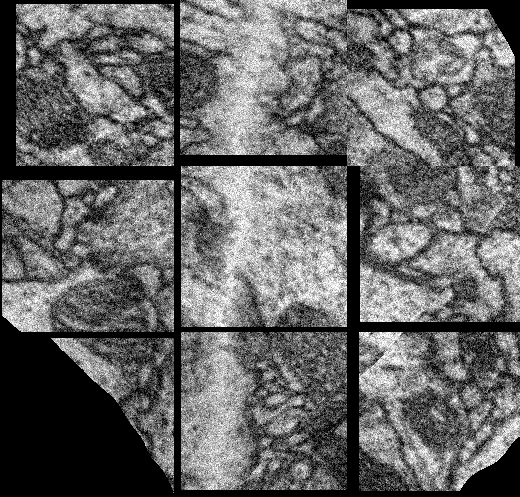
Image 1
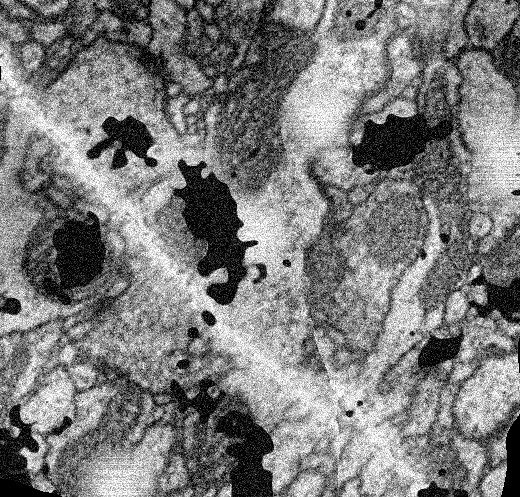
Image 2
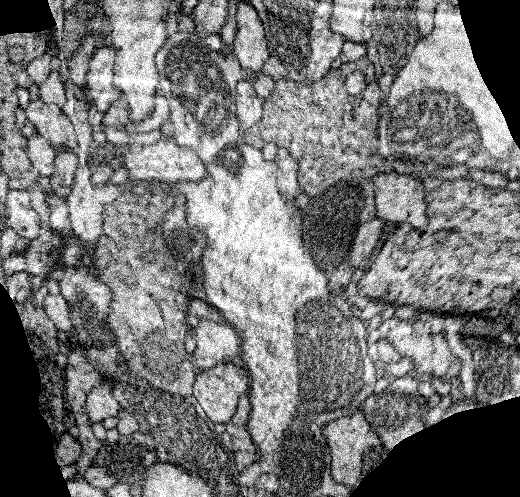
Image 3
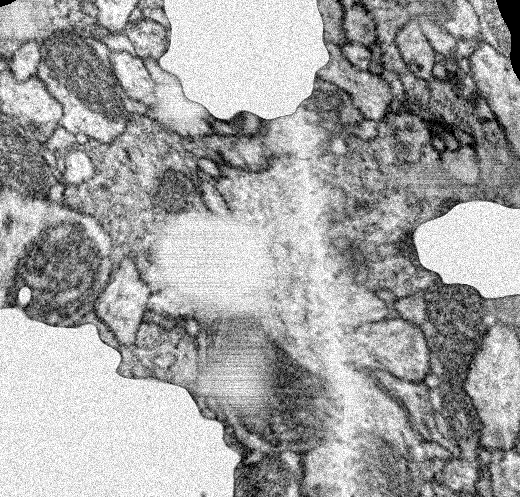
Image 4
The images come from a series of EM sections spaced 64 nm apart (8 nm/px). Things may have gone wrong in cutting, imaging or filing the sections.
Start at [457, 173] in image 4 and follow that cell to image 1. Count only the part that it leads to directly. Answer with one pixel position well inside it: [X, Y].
[435, 97]

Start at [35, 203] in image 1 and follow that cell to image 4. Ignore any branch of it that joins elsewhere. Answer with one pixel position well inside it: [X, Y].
[30, 103]

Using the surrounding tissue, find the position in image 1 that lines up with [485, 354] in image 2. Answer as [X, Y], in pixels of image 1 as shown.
[444, 44]

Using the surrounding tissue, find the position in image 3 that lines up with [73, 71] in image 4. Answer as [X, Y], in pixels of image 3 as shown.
[295, 2]

